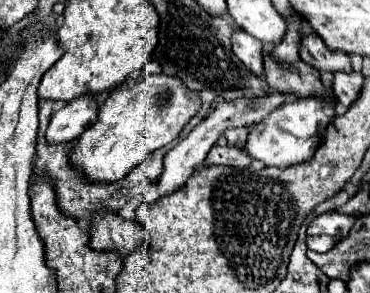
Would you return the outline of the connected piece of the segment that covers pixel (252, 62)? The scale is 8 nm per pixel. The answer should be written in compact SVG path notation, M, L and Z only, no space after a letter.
M236 30L232 34L232 50L240 58L240 62L256 76L262 76L262 62L264 62L264 44L258 42L254 36L246 34L244 30Z

